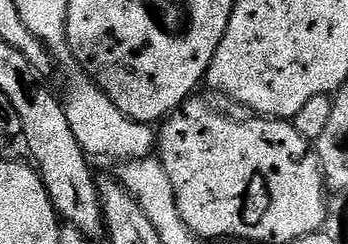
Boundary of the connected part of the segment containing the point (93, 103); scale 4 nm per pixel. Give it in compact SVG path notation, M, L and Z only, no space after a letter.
M79 77L72 83L72 91L62 95L66 121L70 121L70 129L74 132L74 138L78 145L90 156L105 155L108 159L146 159L153 154L158 143L158 135L147 123L136 123L114 101L106 97L106 93L100 90L91 79Z

